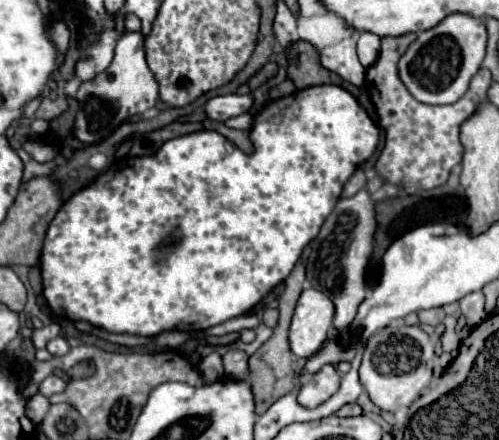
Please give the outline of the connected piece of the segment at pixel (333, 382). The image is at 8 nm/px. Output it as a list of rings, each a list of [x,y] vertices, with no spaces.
[[[324,365],[320,371],[312,373],[308,381],[302,383],[298,391],[298,403],[304,407],[318,407],[330,399],[340,387],[340,373],[332,365]]]

